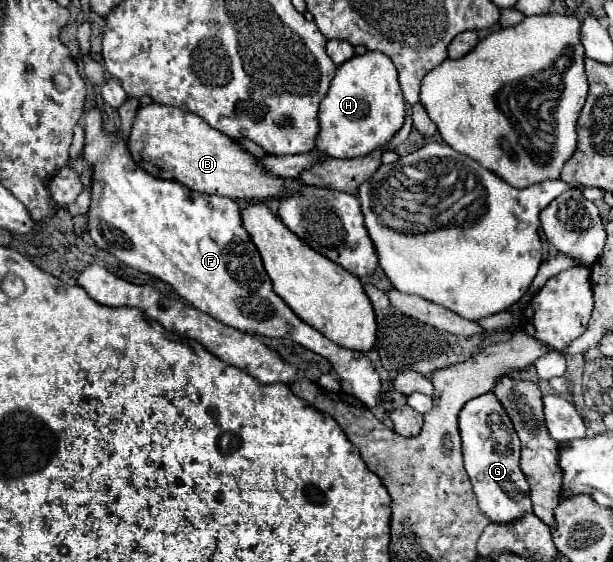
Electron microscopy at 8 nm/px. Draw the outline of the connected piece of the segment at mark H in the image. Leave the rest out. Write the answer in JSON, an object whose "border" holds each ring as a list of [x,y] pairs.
{"border":[[[364,52],[360,56],[352,56],[342,66],[338,66],[330,90],[326,98],[320,102],[320,114],[318,114],[320,134],[316,146],[330,158],[366,156],[388,144],[398,134],[398,130],[404,124],[404,116],[406,116],[406,102],[398,84],[398,70],[394,62],[382,52]]]}

